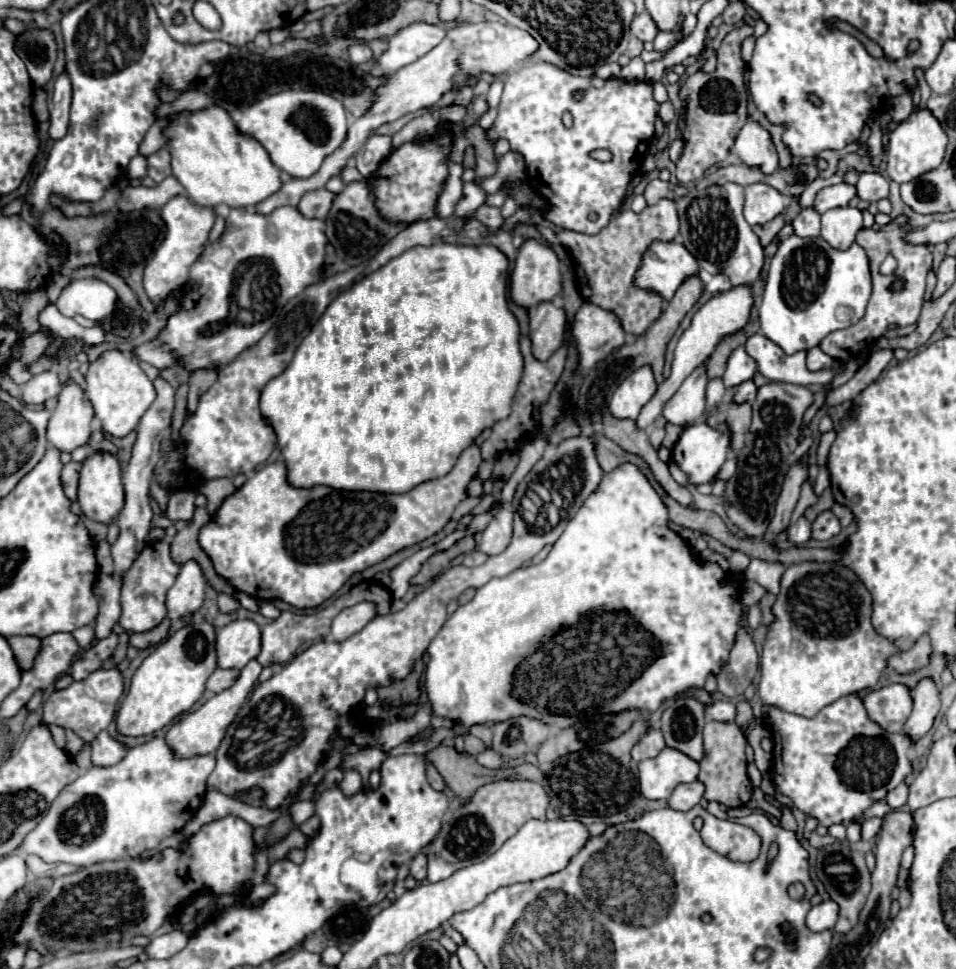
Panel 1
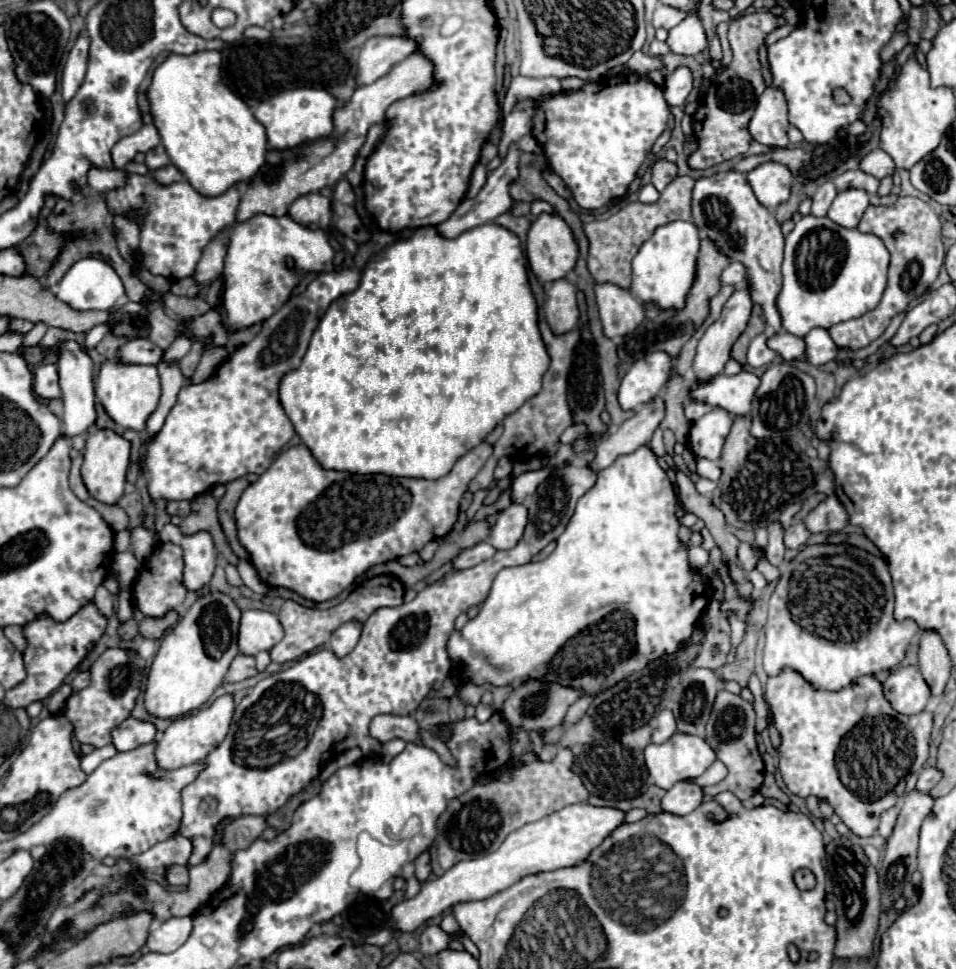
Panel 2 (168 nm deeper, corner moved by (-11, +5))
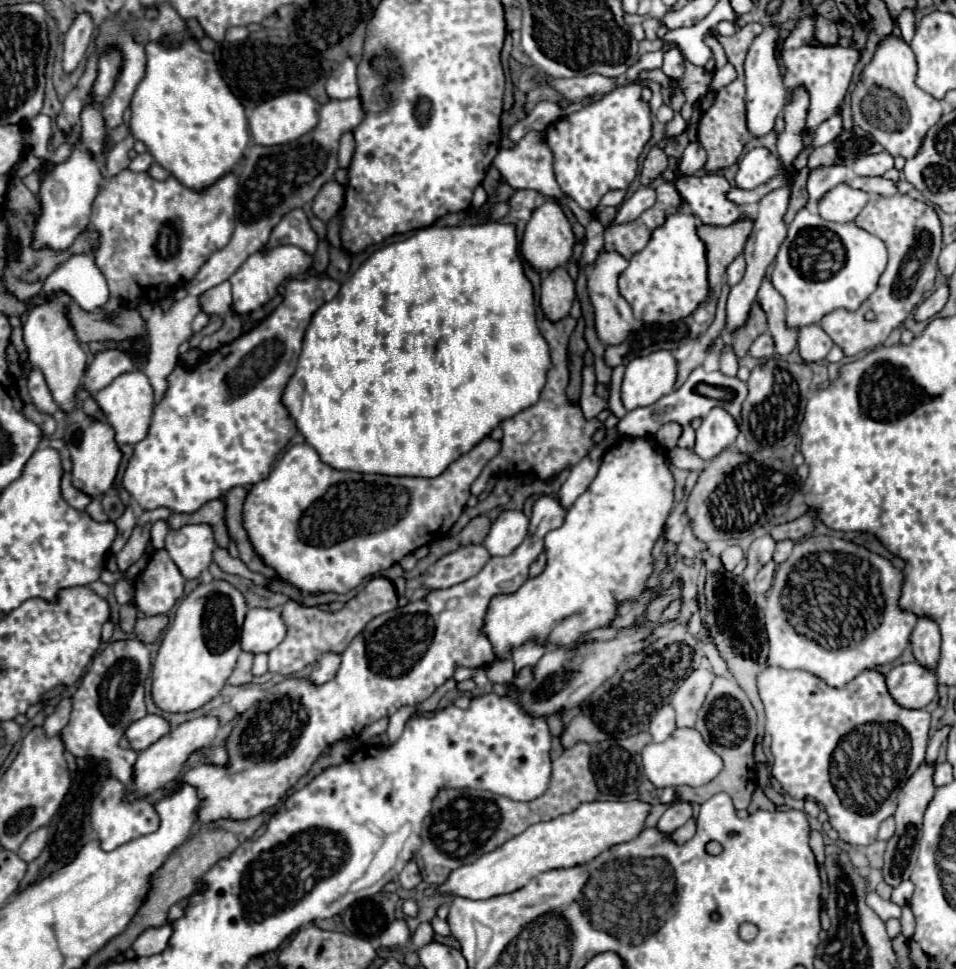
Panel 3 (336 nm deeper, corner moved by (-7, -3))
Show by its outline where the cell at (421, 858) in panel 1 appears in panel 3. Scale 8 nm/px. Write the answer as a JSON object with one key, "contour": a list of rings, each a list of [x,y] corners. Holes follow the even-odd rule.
{"contour":[[[411,860],[411,862],[401,870],[401,874],[399,874],[399,884],[401,884],[403,888],[411,890],[411,888],[415,888],[419,882],[421,882],[421,876],[419,876],[417,864]]]}

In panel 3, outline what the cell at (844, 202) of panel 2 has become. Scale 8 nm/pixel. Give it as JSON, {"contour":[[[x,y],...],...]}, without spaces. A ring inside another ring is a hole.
{"contour":[[[841,182],[835,188],[831,188],[829,192],[825,192],[825,196],[821,196],[821,200],[817,202],[817,212],[825,218],[825,220],[833,220],[833,222],[851,222],[855,220],[855,216],[861,212],[861,208],[867,204],[869,194],[851,188],[849,184]]]}

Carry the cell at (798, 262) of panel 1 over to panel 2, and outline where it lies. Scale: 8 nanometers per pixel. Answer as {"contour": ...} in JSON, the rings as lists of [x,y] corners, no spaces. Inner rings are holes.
{"contour":[[[803,216],[785,236],[783,286],[777,296],[783,330],[803,338],[813,328],[829,330],[833,324],[871,312],[883,298],[887,268],[889,252],[877,236],[841,228],[829,218]]]}

